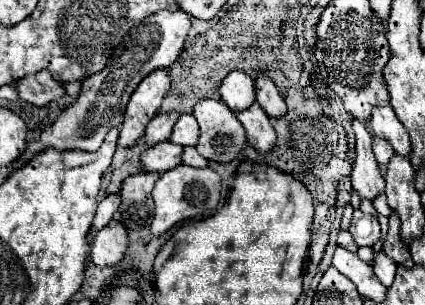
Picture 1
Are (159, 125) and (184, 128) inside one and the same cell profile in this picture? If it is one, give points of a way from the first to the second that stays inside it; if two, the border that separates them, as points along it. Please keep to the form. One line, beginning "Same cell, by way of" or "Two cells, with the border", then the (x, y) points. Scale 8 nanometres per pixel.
Two cells, with the border (169, 140), (173, 127), (175, 126), (175, 123), (179, 120), (180, 116)

